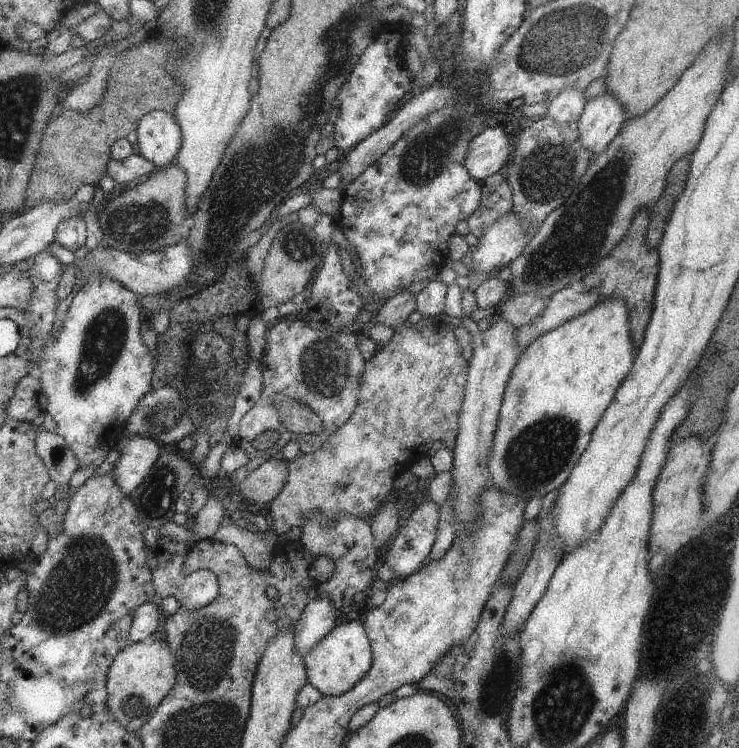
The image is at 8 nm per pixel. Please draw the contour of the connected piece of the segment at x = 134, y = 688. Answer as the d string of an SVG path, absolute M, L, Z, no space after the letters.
M140 641L129 643L121 650L109 668L105 689L107 692L106 704L113 712L118 724L127 731L139 732L157 711L158 706L172 690L176 682L176 669L173 652L164 641Z

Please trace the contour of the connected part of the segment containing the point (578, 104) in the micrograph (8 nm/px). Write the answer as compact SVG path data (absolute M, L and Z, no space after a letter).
M568 87L547 104L546 114L554 119L557 125L577 123L586 103L584 91Z

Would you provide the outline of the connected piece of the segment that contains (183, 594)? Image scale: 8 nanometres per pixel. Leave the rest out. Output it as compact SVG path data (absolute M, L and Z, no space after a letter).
M170 542L154 551L152 555L158 560L158 567L152 571L153 587L155 588L154 599L163 599L173 596L182 607L190 611L195 611L209 605L218 596L220 587L218 577L208 569L198 569L197 571L185 572L183 568L188 547L185 543Z

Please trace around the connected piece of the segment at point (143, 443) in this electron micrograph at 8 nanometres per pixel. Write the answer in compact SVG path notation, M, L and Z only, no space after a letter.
M134 436L119 445L120 459L111 473L115 476L117 485L130 495L131 492L144 482L154 462L158 460L160 444L145 436Z

